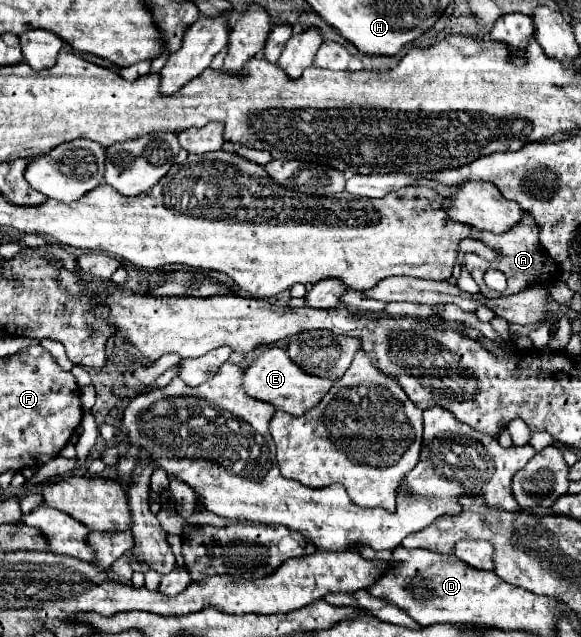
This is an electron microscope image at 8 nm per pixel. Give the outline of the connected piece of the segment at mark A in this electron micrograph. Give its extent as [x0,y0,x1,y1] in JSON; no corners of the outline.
[466,213,558,297]

